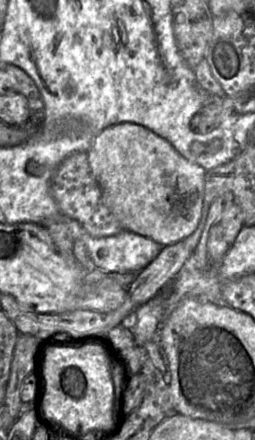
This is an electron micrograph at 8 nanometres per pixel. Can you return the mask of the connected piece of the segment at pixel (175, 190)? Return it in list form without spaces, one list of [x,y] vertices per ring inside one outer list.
[[[115,124],[96,136],[88,158],[104,205],[125,230],[163,246],[182,241],[196,230],[207,171],[184,158],[166,139],[139,124]]]

